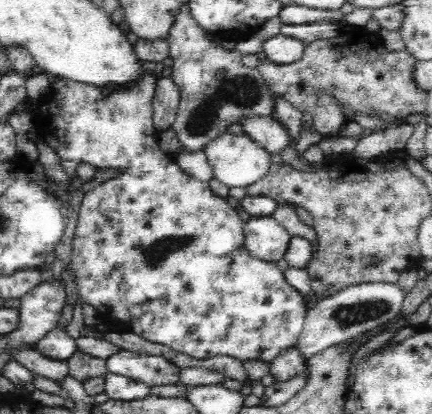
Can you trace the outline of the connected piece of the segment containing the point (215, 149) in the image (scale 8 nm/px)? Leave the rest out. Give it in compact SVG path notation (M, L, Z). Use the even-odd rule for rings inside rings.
M226 133L217 136L211 143L207 144L204 152L213 168L214 178L219 179L227 187L247 187L247 185L259 181L269 173L269 166L272 164L269 152L245 134Z

